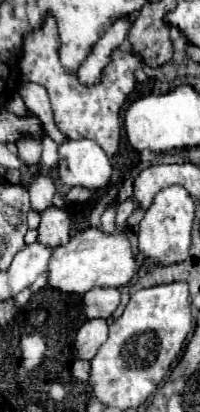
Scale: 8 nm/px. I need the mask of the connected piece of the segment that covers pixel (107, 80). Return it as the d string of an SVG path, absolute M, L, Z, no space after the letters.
M46 17L44 27L40 31L34 31L26 37L22 59L20 59L20 71L24 81L40 83L48 89L54 121L58 129L70 137L70 139L94 139L108 157L112 157L118 151L120 143L120 111L128 99L128 95L134 91L136 79L134 71L138 65L142 65L140 57L126 49L116 49L110 57L110 63L102 71L102 81L94 87L84 87L78 83L76 75L66 73L66 69L60 65L58 59L58 29L54 17Z

